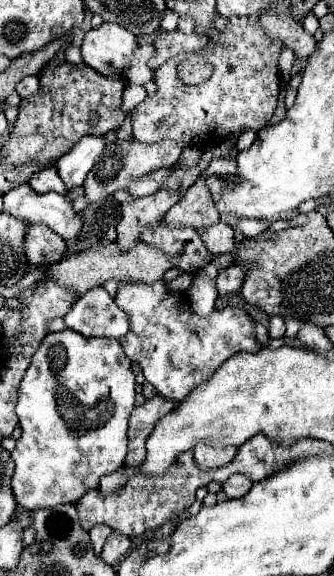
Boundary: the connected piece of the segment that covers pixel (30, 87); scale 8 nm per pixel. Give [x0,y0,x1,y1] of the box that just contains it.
[16,75,40,99]

